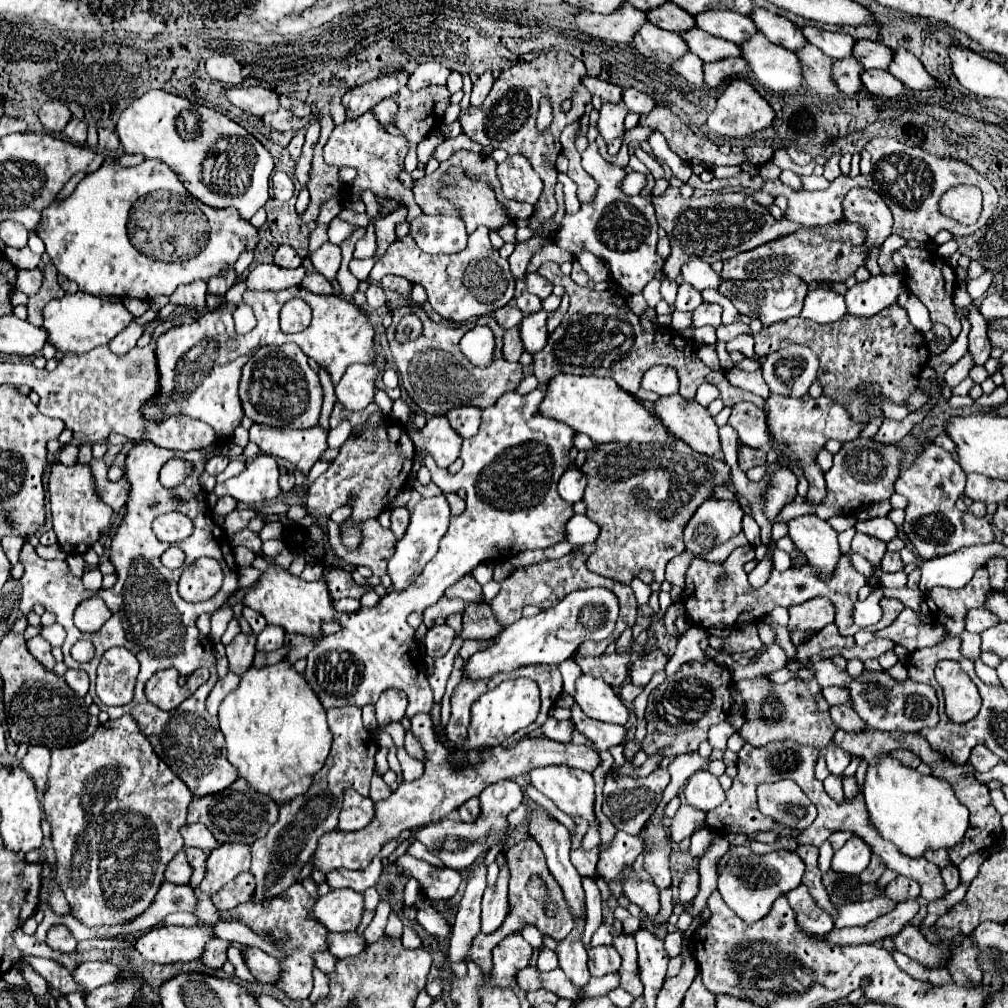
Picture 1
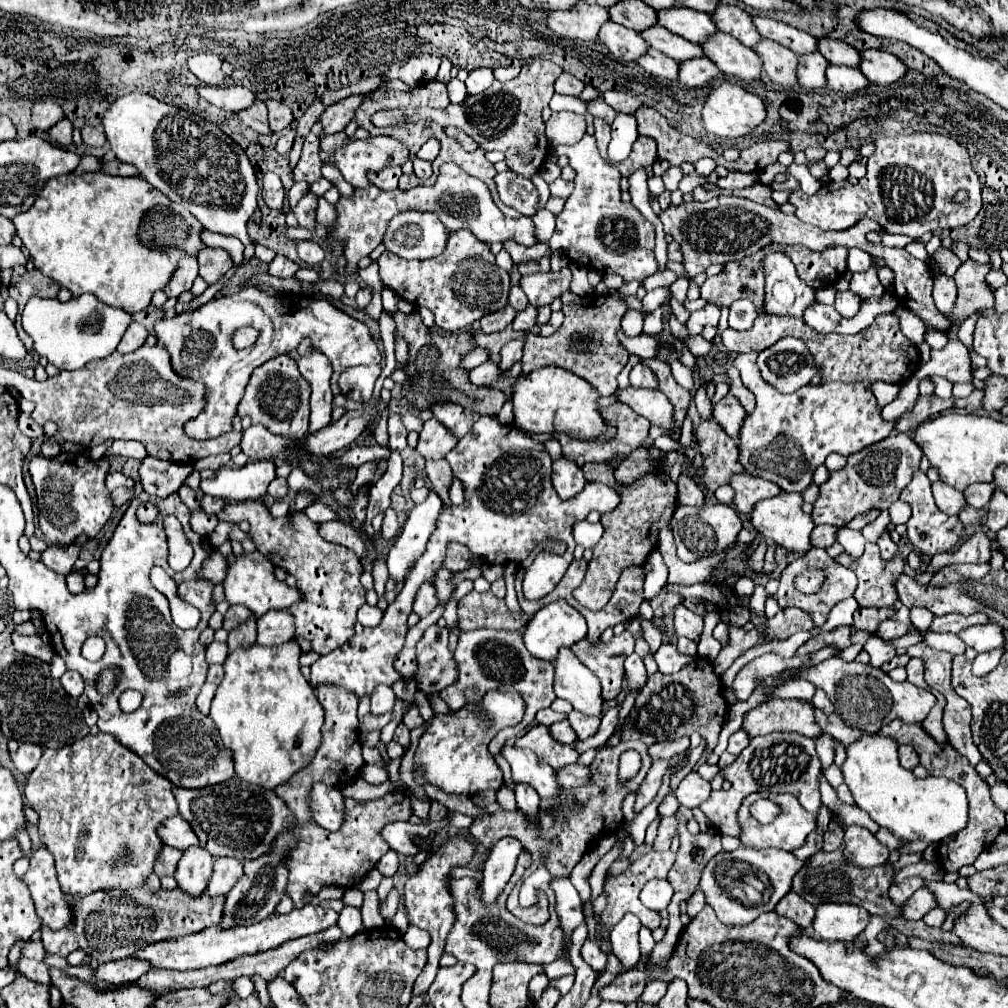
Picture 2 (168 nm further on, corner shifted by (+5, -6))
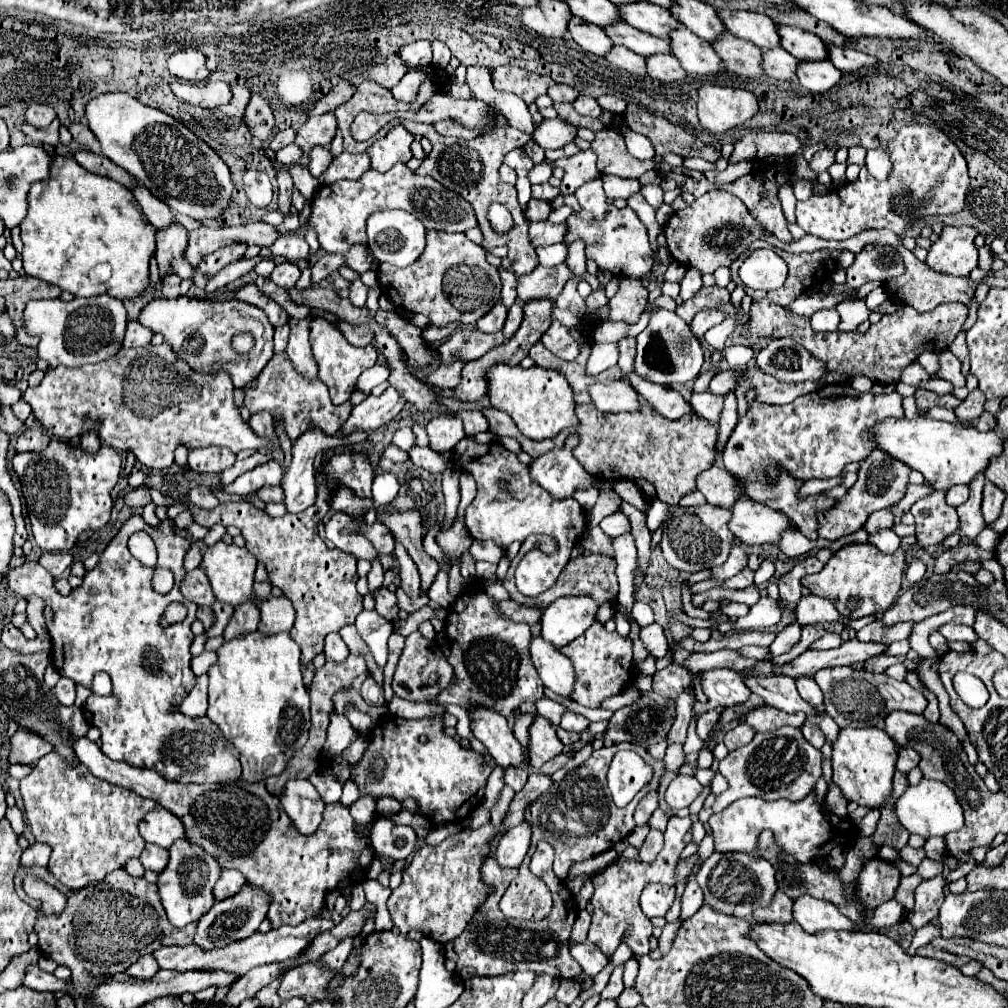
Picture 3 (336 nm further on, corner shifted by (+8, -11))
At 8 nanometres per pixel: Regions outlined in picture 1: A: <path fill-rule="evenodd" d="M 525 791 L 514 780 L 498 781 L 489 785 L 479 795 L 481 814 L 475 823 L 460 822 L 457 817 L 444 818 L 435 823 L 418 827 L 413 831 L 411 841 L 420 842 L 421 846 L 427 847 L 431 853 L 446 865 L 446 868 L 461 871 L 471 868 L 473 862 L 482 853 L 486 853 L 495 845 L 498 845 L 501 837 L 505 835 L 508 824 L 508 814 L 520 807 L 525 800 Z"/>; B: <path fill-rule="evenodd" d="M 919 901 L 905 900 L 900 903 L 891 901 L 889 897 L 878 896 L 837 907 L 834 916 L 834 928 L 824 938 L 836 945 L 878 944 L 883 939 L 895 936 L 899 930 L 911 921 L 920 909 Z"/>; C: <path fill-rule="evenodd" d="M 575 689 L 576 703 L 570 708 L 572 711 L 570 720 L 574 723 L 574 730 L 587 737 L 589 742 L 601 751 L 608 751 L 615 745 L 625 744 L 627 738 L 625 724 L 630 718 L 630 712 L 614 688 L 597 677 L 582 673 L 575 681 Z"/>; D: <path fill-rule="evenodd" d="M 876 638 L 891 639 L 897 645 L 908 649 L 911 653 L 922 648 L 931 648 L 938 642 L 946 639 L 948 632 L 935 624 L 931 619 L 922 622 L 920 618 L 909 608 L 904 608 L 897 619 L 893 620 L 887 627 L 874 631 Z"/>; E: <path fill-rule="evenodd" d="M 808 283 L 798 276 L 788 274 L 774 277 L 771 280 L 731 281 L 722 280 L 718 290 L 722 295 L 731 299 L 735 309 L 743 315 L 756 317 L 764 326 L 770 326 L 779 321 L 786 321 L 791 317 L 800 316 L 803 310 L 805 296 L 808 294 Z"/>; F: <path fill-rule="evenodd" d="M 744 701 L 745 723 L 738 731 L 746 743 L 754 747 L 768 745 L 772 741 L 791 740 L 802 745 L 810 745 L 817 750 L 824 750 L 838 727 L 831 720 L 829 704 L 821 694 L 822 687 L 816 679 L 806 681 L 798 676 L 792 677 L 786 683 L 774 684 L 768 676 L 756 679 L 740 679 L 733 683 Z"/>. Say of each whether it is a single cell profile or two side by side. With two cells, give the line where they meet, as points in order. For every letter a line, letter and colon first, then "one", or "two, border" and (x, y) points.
A: one
B: two, border (895, 904), (889, 912), (866, 924), (834, 928)
C: two, border (576, 701), (576, 704), (590, 718), (624, 726)
D: one
E: one
F: one

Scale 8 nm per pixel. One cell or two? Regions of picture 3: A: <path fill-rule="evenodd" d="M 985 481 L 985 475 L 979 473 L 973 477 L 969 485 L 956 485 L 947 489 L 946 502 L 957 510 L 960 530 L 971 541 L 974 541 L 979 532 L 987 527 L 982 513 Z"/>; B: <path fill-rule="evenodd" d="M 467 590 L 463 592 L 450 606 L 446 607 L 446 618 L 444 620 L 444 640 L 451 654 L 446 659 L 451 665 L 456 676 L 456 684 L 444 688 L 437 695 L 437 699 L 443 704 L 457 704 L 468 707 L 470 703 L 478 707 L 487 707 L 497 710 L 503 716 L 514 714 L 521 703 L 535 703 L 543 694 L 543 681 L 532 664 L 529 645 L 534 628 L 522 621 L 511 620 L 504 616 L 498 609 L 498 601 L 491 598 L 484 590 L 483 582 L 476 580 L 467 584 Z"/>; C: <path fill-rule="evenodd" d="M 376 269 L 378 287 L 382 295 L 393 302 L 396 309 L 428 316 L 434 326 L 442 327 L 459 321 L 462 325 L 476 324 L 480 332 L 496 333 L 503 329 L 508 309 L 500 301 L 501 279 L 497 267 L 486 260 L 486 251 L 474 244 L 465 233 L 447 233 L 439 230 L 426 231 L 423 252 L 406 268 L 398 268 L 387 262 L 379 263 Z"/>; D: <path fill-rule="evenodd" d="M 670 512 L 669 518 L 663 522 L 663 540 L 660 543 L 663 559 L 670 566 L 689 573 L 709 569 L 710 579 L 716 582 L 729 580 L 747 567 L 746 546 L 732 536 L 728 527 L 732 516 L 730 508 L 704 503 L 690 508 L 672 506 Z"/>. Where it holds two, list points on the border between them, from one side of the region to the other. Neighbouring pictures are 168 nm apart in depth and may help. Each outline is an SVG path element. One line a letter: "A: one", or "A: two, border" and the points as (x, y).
A: two, border (968, 485), (967, 499), (955, 508)
B: one
C: two, border (499, 301), (487, 312), (476, 323)
D: two, border (735, 538), (723, 562), (707, 568)

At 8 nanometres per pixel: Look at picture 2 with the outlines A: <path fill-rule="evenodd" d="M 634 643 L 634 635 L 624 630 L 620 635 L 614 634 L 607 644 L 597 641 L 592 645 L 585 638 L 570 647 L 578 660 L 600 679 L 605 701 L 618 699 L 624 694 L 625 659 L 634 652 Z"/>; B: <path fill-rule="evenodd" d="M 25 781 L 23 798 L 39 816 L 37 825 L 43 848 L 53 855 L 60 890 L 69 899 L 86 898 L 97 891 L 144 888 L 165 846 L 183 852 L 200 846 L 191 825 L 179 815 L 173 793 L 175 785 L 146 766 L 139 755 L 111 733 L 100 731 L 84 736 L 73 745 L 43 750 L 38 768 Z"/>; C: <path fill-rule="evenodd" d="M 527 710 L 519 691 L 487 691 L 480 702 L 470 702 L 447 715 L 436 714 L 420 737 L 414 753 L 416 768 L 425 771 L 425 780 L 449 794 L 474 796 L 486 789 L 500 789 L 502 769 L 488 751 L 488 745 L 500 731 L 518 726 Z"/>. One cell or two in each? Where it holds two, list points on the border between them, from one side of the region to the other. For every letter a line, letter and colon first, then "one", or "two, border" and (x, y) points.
A: one
B: two, border (178, 815), (166, 818), (156, 829), (164, 846)
C: one

